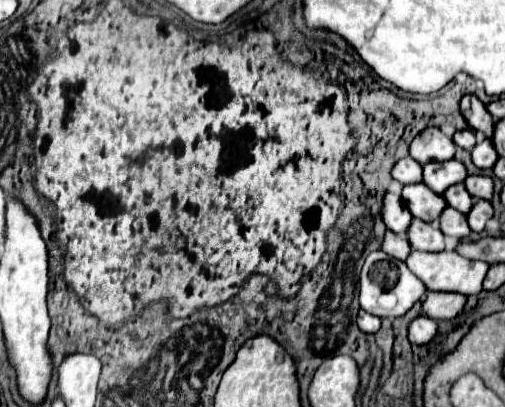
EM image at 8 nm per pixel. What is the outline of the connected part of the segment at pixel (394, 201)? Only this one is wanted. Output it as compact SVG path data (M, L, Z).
M388 191L384 193L384 205L380 207L380 217L384 217L384 225L394 233L404 233L412 221L400 193Z

